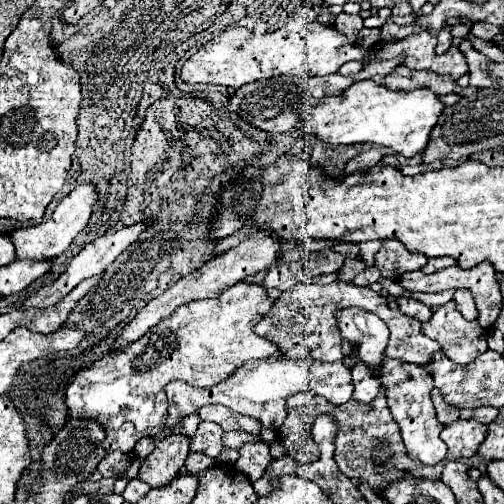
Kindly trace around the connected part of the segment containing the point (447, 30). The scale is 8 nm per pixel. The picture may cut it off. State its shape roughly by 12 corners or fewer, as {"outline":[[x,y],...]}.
{"outline":[[452,26],[438,32],[436,54],[444,54],[452,44]]}

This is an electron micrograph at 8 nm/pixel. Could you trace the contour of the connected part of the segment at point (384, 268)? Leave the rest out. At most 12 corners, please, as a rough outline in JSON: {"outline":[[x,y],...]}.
{"outline":[[384,240],[374,266],[396,280],[428,258],[400,240]]}

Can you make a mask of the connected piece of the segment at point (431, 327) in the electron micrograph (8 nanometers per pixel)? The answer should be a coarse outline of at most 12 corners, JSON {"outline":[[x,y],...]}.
{"outline":[[450,300],[438,306],[422,334],[456,364],[478,358],[486,330],[468,322]]}

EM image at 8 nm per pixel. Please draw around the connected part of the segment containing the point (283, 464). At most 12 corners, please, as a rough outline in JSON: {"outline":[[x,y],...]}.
{"outline":[[294,458],[274,460],[268,468],[276,476],[292,476],[298,472]]}

